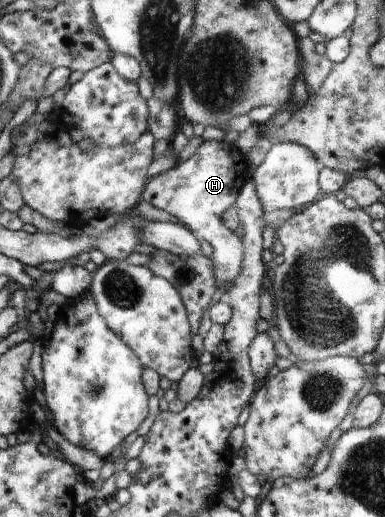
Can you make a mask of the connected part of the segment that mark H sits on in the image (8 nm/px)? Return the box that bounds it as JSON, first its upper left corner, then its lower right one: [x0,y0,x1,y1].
[143,141,249,297]

